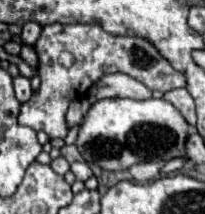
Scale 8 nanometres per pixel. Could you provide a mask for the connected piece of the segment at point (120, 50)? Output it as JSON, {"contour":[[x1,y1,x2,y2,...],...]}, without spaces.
{"contour":[[100,24,44,26,38,42,34,44,34,50,38,54,40,88,32,94,28,102,22,104,18,122,34,130,44,130,50,138,66,138,68,106,74,100,84,98,90,86,96,84,106,74,122,72,140,80,150,90,160,90,160,92,182,88,186,84,186,78,180,72,176,72,170,66,170,62,164,60,148,40,134,36,110,36,108,32,102,30]]}

